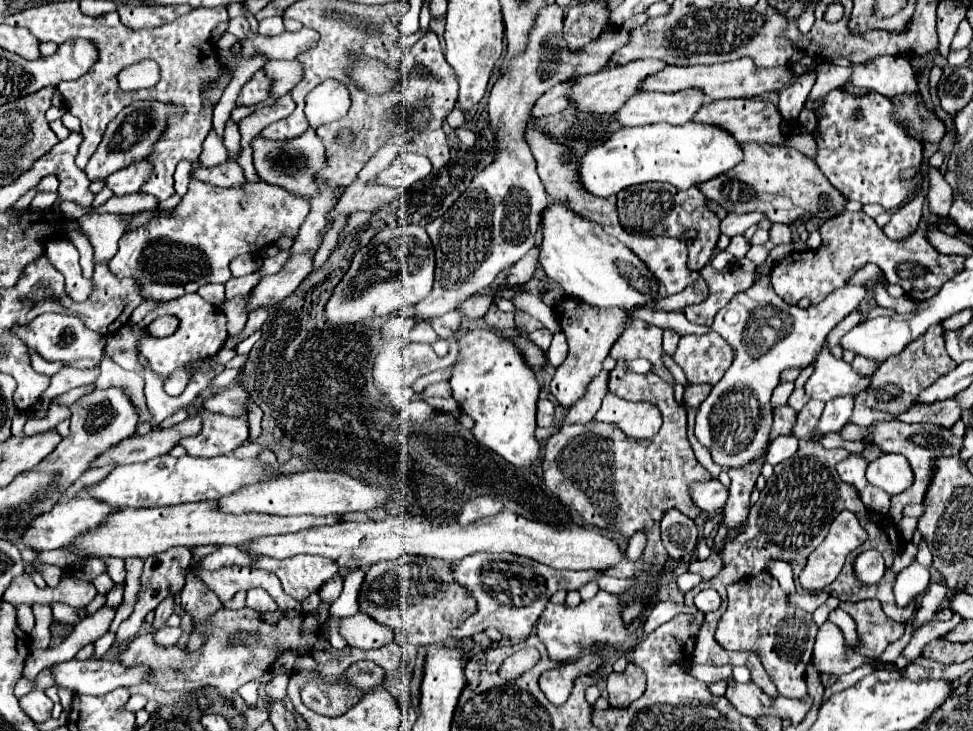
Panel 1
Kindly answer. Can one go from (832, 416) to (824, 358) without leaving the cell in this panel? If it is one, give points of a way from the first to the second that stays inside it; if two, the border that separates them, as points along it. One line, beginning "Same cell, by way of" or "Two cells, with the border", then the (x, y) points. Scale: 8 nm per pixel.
Two cells, with the border (825, 404), (831, 401), (831, 399), (835, 399), (835, 397), (838, 396), (847, 396), (852, 394), (858, 396)

